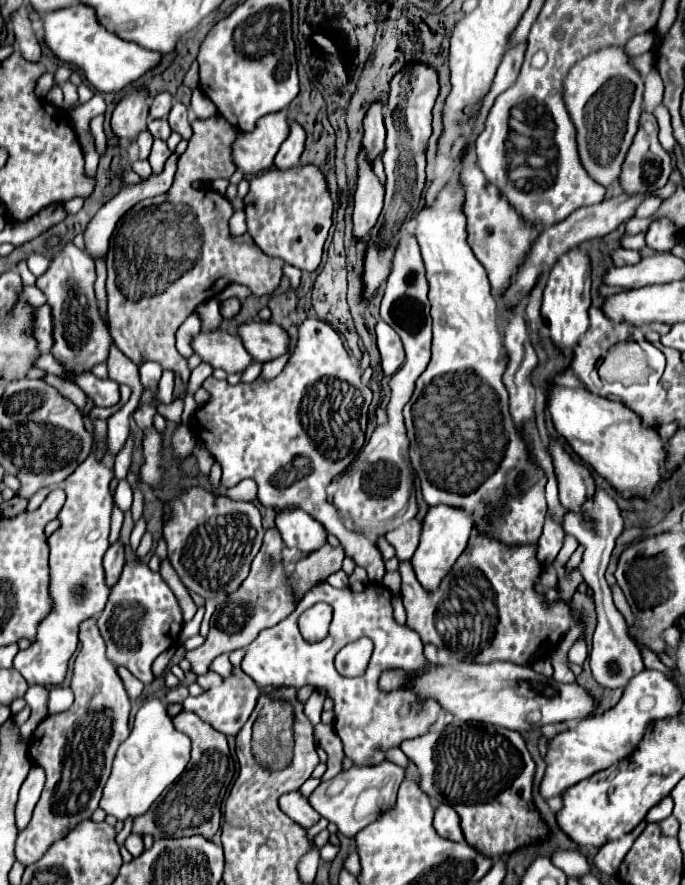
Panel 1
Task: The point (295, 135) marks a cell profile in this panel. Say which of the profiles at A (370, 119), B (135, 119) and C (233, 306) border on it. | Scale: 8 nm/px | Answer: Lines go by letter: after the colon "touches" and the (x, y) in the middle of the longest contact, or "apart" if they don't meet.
A: apart
B: apart
C: apart

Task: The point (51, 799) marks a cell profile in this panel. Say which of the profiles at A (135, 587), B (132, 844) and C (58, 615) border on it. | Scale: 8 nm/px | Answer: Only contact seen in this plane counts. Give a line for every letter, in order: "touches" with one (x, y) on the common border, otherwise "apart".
A: touches (104, 643)
B: apart
C: touches (79, 627)

